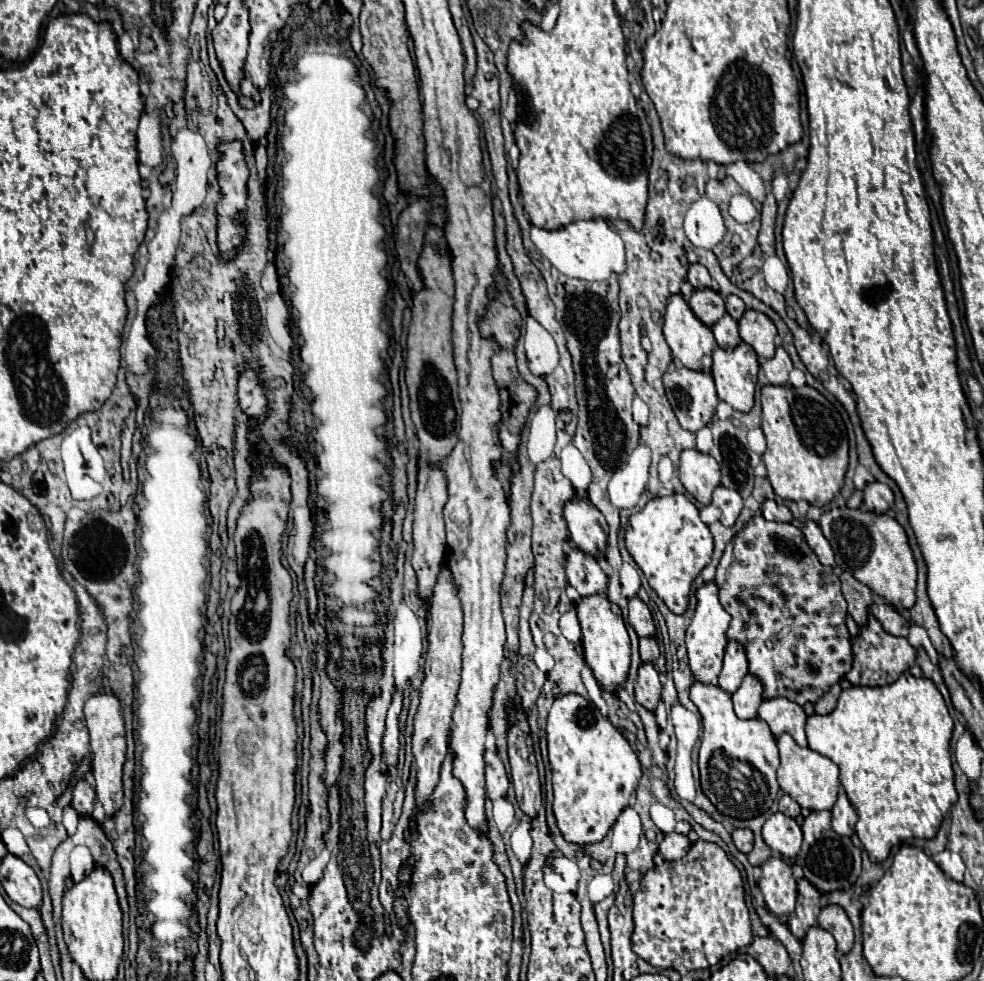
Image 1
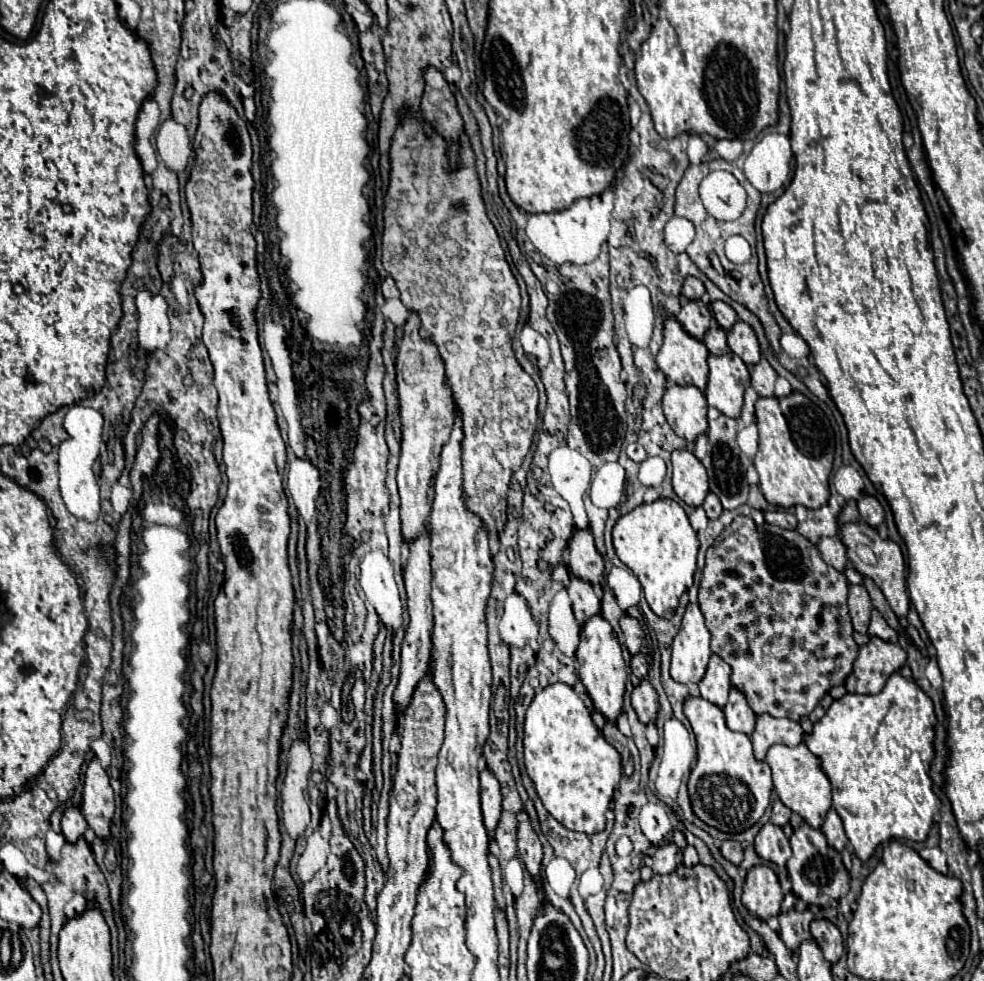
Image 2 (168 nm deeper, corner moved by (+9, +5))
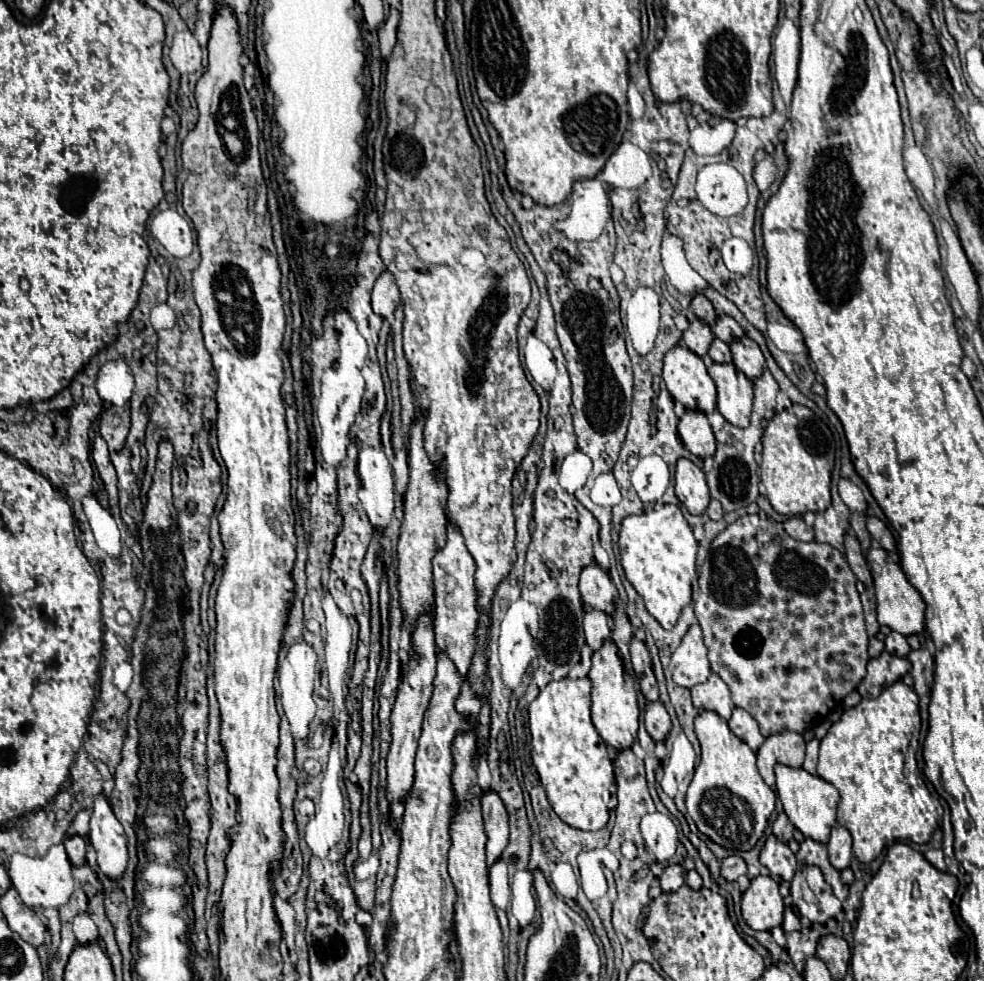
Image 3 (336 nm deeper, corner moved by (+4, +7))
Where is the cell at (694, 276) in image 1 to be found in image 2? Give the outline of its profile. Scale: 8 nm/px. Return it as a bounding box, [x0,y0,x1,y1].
[682,277,706,301]

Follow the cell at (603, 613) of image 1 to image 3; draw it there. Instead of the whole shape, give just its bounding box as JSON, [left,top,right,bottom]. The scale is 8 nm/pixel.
[589,639,639,749]

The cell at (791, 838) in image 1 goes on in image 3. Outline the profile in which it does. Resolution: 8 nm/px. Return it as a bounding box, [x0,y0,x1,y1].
[759,835,797,881]

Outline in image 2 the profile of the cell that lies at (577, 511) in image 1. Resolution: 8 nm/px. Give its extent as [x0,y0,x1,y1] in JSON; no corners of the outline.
[568,531,604,585]

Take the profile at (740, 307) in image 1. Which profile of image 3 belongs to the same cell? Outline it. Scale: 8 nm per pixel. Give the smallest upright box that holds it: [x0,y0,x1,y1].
[713,315,743,343]

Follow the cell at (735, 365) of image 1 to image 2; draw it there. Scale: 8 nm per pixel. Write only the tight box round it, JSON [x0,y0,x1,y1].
[706,353,750,419]

